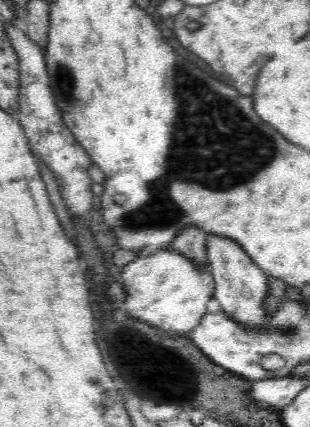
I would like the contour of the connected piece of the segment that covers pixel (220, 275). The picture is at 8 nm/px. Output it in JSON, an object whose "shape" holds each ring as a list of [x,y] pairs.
{"shape":[[[207,235],[205,247],[210,275],[215,282],[213,296],[222,306],[222,310],[232,320],[244,325],[250,332],[252,327],[259,329],[265,325],[270,316],[270,313],[262,307],[264,298],[270,290],[266,273],[240,247],[240,244],[234,241],[234,238]]]}

